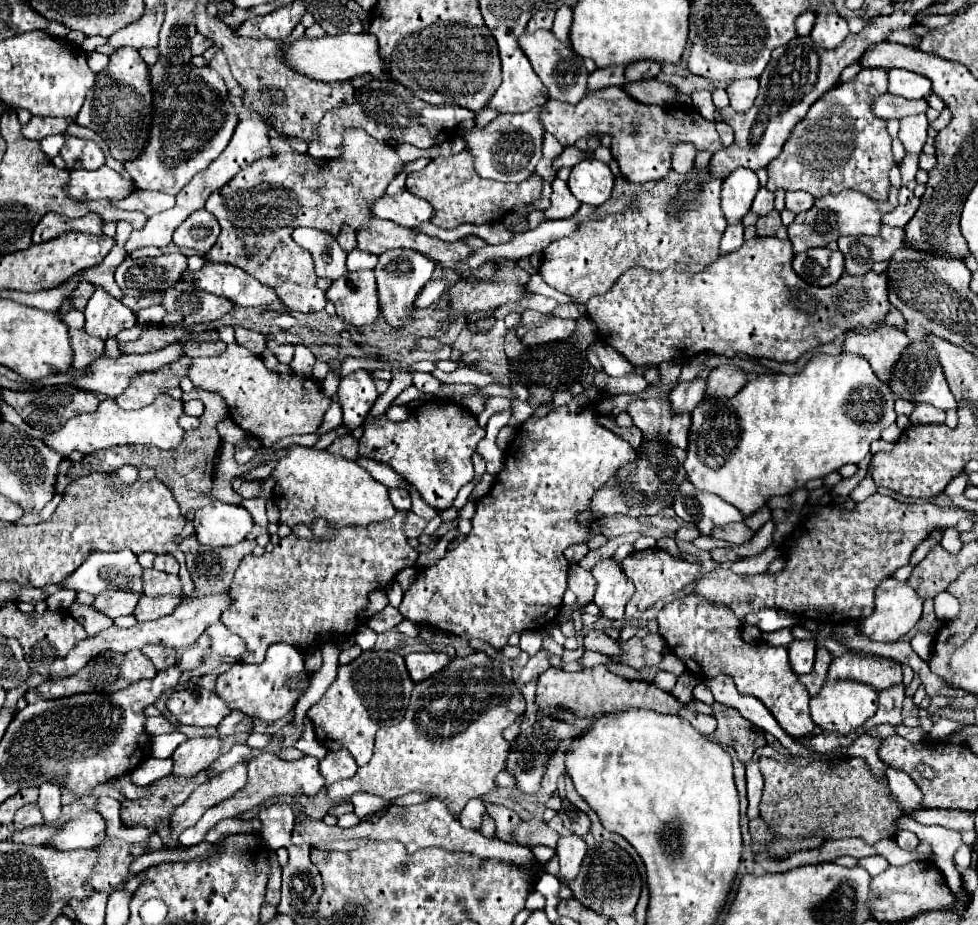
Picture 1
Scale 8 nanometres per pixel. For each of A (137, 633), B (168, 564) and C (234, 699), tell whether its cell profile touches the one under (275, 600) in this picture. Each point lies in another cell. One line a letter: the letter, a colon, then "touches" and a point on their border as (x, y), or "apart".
A: touches (228, 606)
B: apart
C: touches (267, 649)

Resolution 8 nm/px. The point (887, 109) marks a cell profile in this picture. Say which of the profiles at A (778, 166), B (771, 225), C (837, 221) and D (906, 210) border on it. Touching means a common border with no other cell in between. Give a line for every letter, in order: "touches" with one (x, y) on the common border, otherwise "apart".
A: touches (872, 107)
B: apart
C: apart
D: apart

